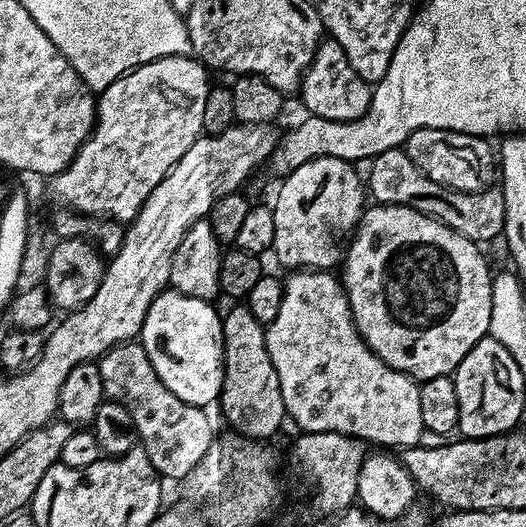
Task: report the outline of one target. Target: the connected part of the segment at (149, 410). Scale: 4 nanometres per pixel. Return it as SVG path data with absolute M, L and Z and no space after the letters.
M137 340L121 341L120 344L112 346L107 353L97 358L96 364L100 371L100 379L104 383L106 397L117 399L128 407L128 415L132 415L132 423L138 432L140 447L146 452L148 459L152 459L152 467L156 467L158 474L166 479L189 478L190 472L196 467L196 463L200 463L200 459L204 459L216 436L214 425L206 414L209 412L205 408L176 399L176 395L172 395L172 391L164 387L160 375L156 375L156 367L152 367L144 347Z

